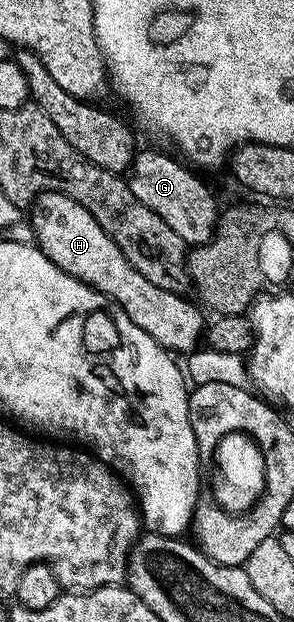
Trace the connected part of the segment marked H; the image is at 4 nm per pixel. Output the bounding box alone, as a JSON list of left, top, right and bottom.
[30,191,206,355]

